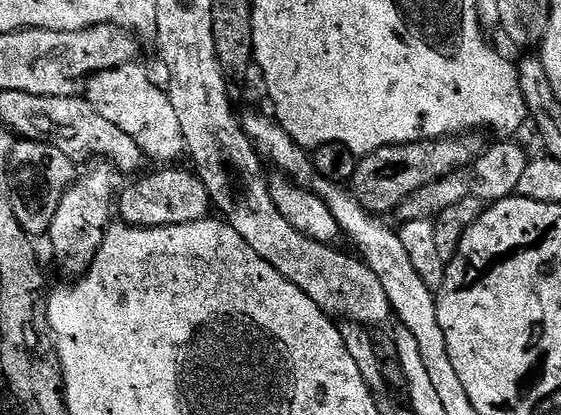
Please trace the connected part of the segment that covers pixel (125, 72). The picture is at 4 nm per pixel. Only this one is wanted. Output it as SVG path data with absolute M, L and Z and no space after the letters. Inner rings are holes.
M140 63L123 65L117 69L107 69L94 73L87 78L88 93L86 100L102 115L110 119L114 127L126 131L134 143L143 151L149 162L176 163L186 153L182 127L178 123L178 114L174 112L174 103L170 103L167 92L152 82L152 77L140 66Z

